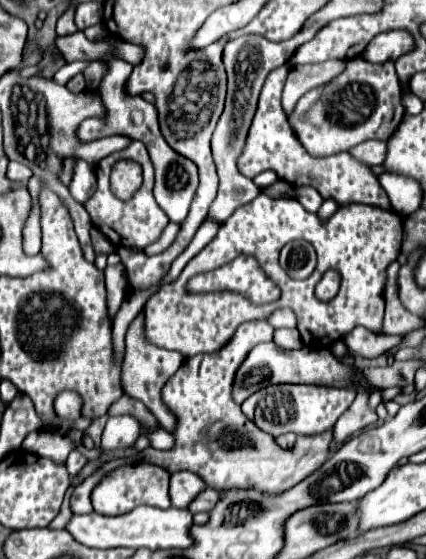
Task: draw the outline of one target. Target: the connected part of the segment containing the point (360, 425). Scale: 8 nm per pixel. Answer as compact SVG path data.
M358 394L354 398L352 406L348 408L348 412L336 422L336 426L334 426L334 442L336 444L346 442L348 438L352 438L354 434L372 426L378 420L376 412L372 412L366 402L368 402L368 394Z

